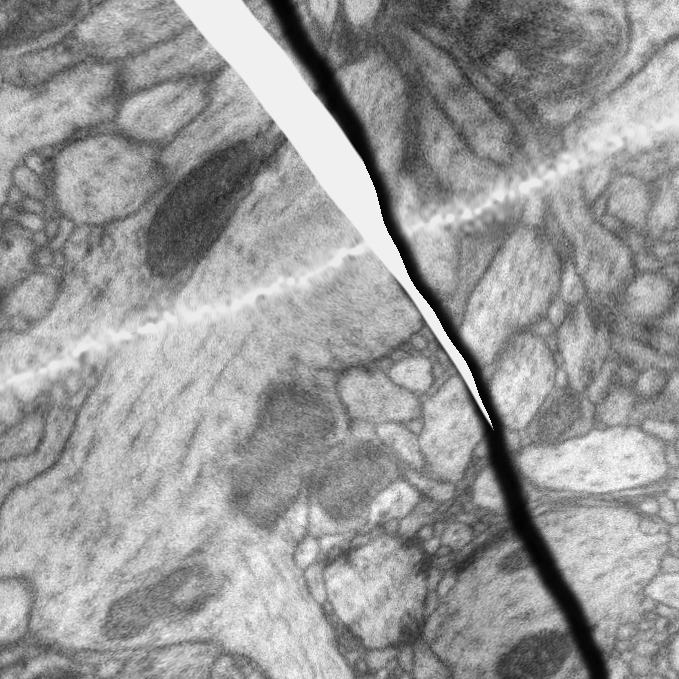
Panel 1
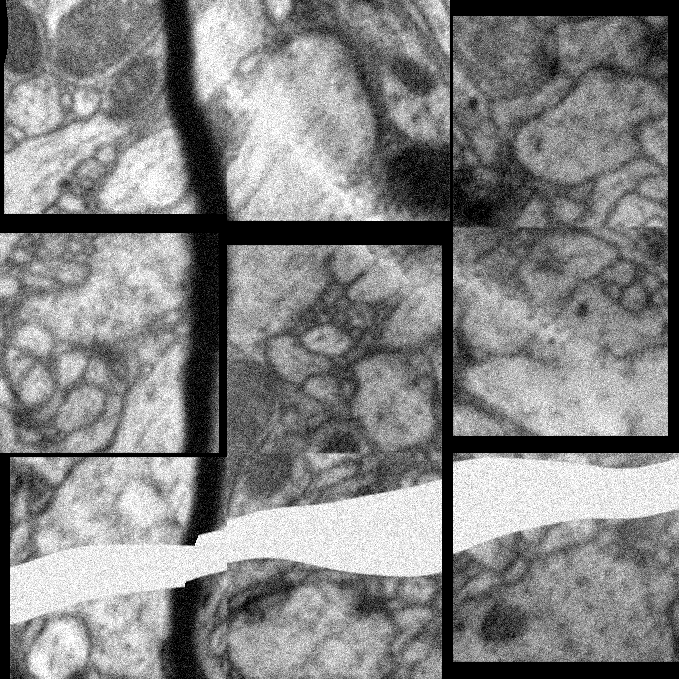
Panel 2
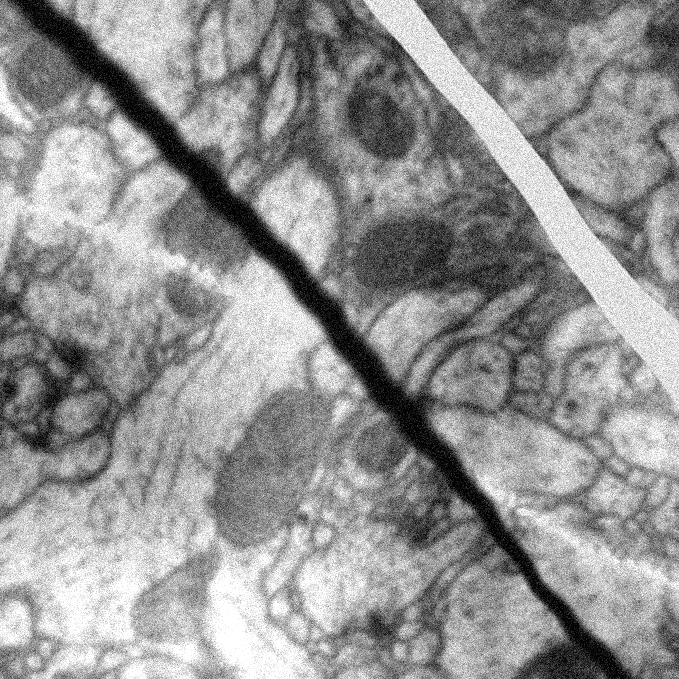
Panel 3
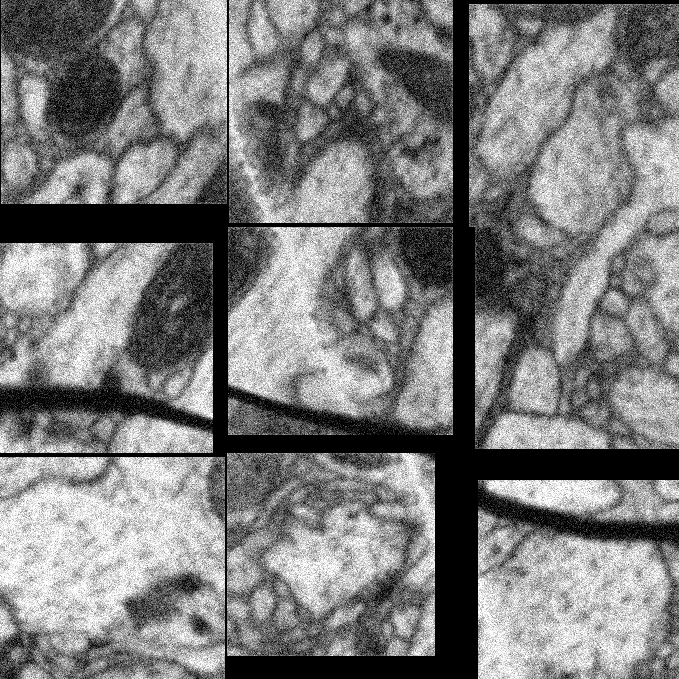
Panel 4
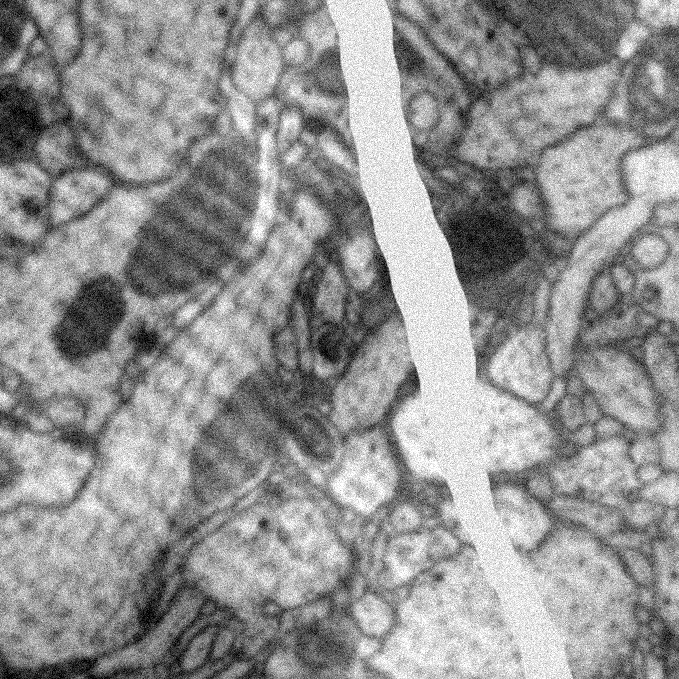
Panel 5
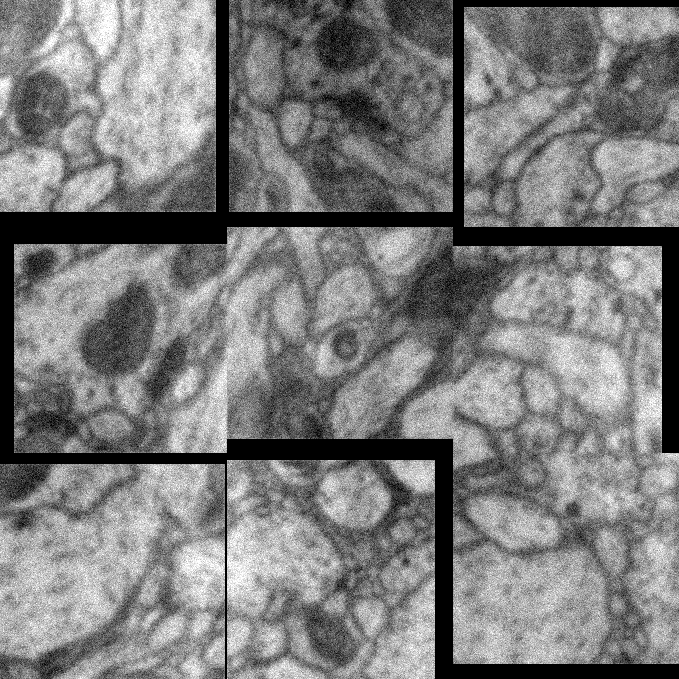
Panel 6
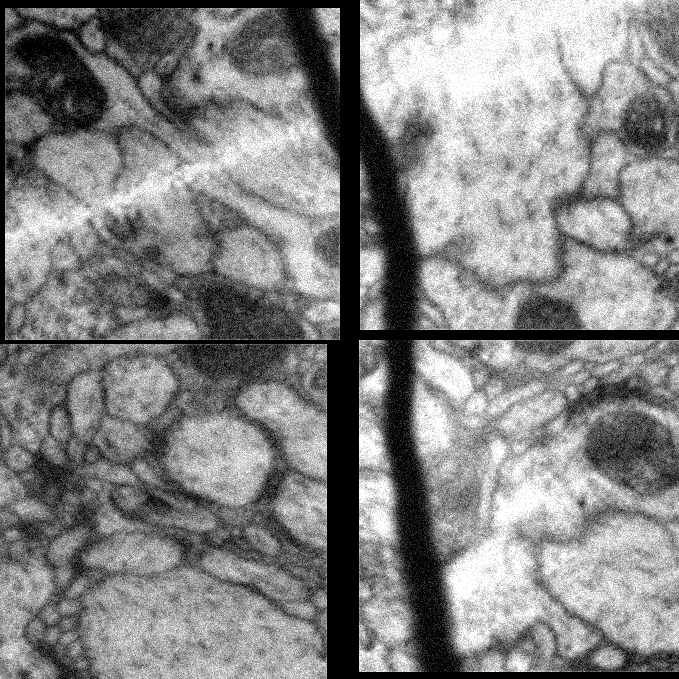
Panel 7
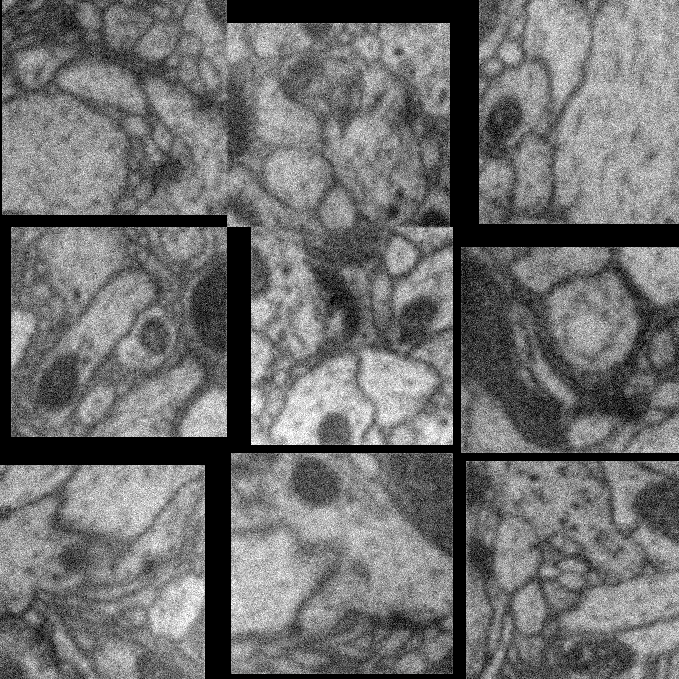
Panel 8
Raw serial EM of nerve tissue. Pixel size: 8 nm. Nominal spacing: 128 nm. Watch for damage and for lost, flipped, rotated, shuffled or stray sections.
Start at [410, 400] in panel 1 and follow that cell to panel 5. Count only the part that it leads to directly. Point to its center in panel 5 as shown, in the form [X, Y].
[285, 345]

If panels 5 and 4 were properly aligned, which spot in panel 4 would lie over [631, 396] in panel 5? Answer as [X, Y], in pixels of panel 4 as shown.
[633, 400]

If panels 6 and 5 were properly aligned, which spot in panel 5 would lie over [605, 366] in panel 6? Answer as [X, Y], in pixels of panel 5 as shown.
[620, 371]

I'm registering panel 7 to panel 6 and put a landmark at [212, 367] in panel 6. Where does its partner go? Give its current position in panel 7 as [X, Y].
[433, 365]

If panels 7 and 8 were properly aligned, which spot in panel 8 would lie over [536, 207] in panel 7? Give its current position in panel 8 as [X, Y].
[602, 196]

